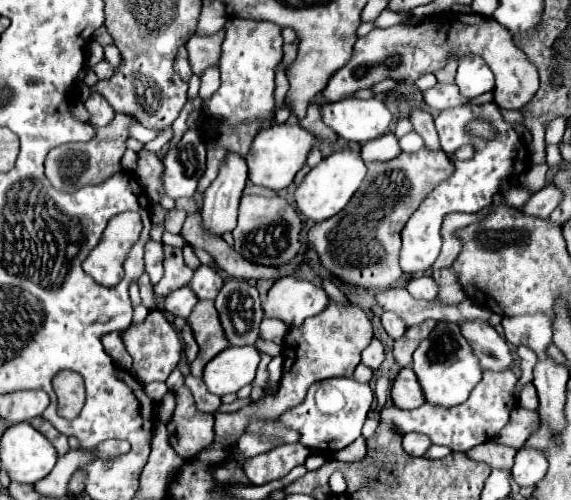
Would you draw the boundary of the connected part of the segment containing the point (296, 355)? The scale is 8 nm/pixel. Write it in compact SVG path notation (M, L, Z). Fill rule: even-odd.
M329 301L327 309L321 311L317 317L309 317L299 327L291 327L283 341L283 377L279 381L279 391L275 397L263 399L261 405L251 403L235 413L217 413L215 415L215 441L227 447L235 445L237 439L243 435L245 425L251 417L281 417L285 411L303 403L307 389L315 381L323 381L329 377L351 377L355 367L361 363L361 351L369 345L373 337L373 325L367 319L365 311L353 303L337 303Z

